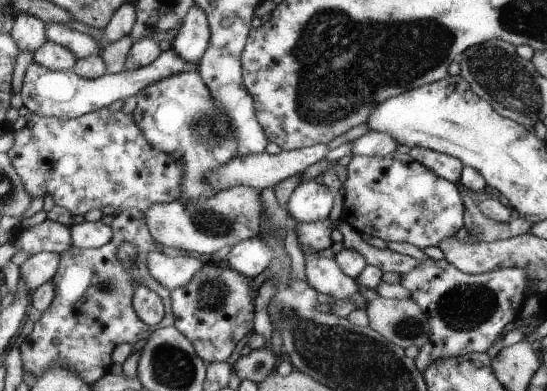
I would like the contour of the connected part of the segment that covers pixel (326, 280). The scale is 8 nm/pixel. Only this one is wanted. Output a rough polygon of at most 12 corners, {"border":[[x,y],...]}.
{"border":[[304,253],[306,279],[321,293],[350,299],[356,309],[369,302],[357,281],[335,257]]}

